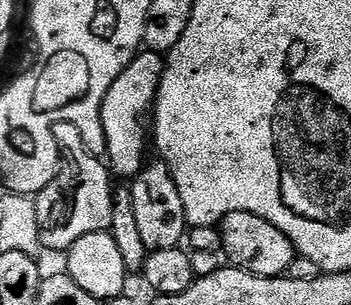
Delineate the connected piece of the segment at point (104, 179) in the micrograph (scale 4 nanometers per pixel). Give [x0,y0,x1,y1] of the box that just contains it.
[35,122,114,254]

